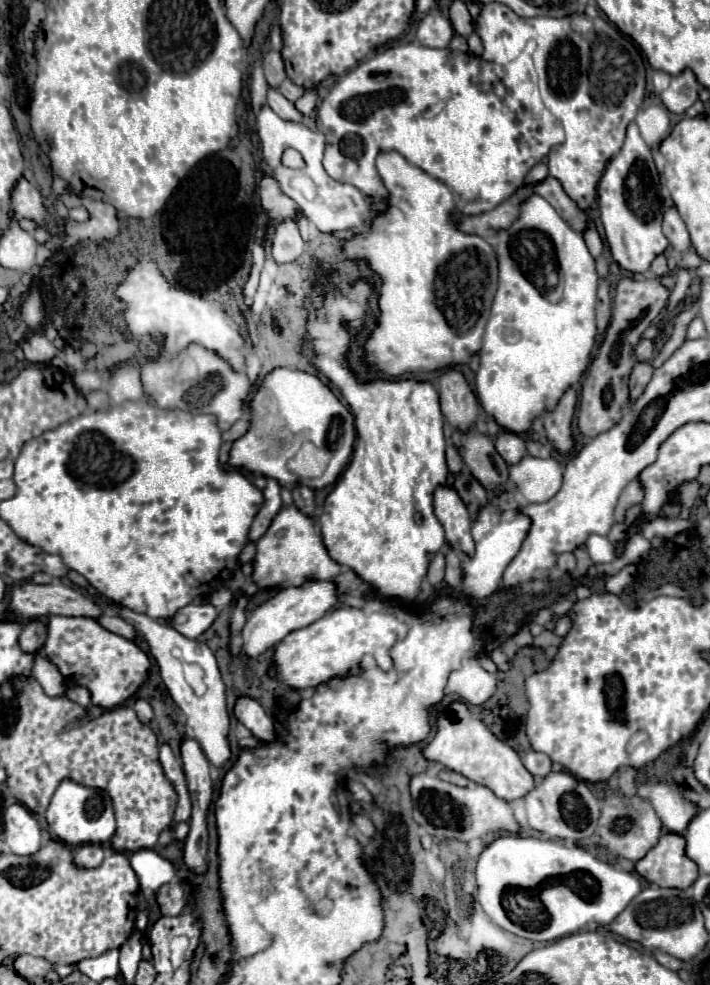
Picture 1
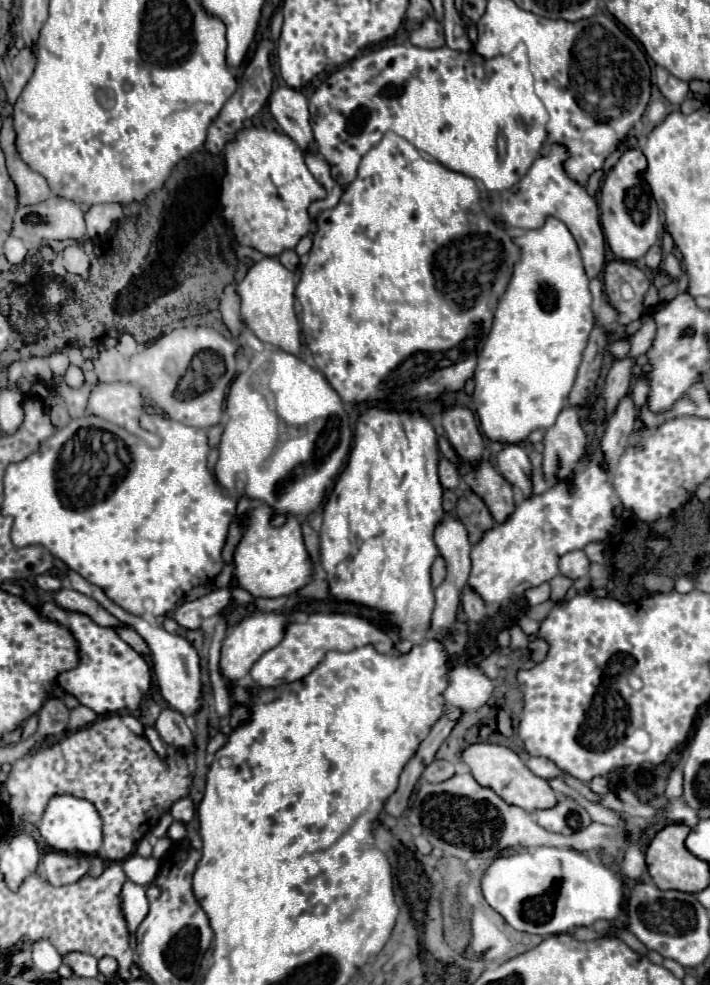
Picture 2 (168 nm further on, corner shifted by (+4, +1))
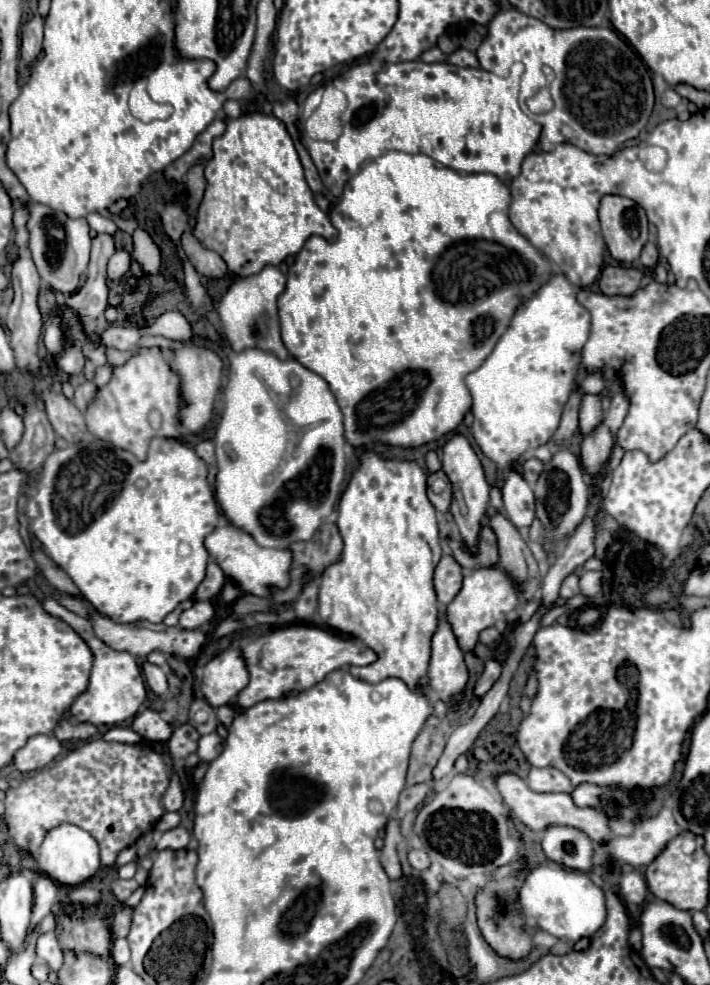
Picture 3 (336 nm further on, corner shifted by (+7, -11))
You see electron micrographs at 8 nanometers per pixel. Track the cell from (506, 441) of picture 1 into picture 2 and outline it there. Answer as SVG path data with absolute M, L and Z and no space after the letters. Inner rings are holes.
M507 444L497 454L497 470L501 472L501 476L505 476L505 480L509 480L511 486L521 490L523 498L533 496L533 492L531 492L533 468L531 468L527 452L519 444Z

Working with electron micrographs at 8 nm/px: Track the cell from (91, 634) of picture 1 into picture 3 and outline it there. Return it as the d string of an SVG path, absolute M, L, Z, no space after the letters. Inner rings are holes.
M54 598L44 600L44 610L50 616L66 622L88 644L88 648L94 654L94 664L92 664L88 688L72 702L70 714L76 716L80 722L90 722L94 726L100 726L100 724L112 726L112 724L120 724L120 722L124 722L128 718L134 718L138 714L140 706L146 700L146 686L144 686L140 668L136 664L136 658L132 654L128 654L128 652L112 650L108 644L98 640L94 636L94 630L92 630L92 624L88 622L88 618L82 618L82 616L70 612L70 610L62 608Z

